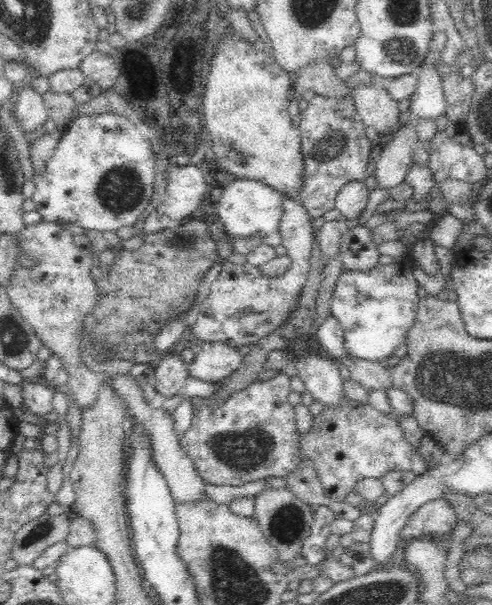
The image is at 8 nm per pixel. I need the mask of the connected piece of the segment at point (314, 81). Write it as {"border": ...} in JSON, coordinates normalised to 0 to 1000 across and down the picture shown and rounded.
{"border":[[[632,104],[614,116],[608,129],[600,132],[587,172],[587,193],[596,198],[610,188],[606,167],[622,150],[636,150],[640,157],[657,162],[677,162],[683,172],[703,160],[717,165],[717,152],[705,145],[703,136],[683,124],[681,111],[669,104]]]}

